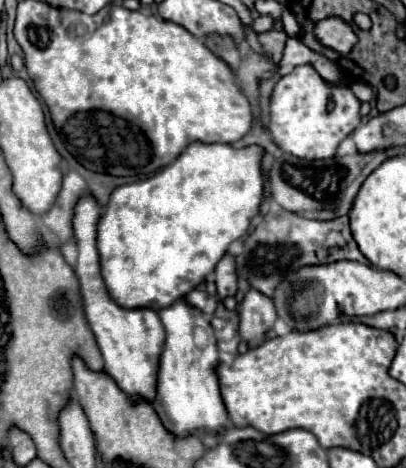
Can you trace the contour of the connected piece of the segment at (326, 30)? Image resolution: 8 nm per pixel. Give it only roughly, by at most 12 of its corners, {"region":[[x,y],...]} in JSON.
{"region":[[330,16],[315,25],[317,40],[340,54],[358,41],[351,25]]}

